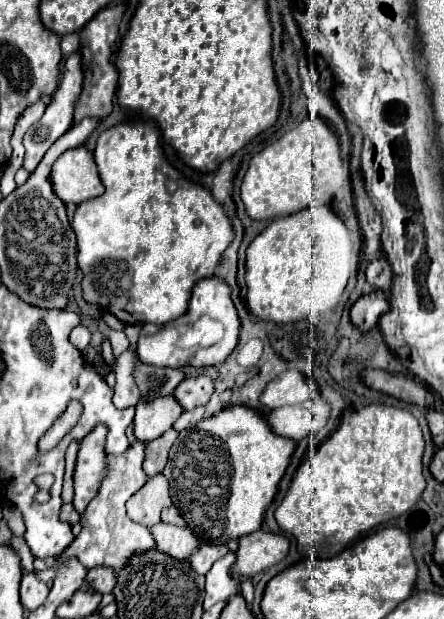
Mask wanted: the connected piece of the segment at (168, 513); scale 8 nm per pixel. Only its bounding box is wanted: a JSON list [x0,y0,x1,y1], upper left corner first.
[162,507,186,527]

